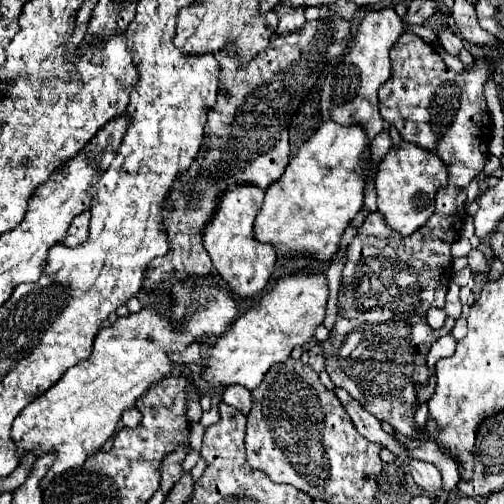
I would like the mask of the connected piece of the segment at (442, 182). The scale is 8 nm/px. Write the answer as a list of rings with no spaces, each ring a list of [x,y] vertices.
[[[403,143],[399,147],[393,147],[379,163],[375,177],[377,209],[383,213],[385,223],[391,229],[399,231],[401,235],[411,235],[427,223],[435,209],[435,195],[441,187],[447,185],[447,181],[447,167],[435,153],[421,149],[413,143]]]

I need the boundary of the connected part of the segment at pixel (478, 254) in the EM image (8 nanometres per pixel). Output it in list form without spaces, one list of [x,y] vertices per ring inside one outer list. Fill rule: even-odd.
[[[471,249],[469,255],[467,255],[467,261],[469,261],[469,267],[473,273],[485,273],[487,267],[489,267],[489,259],[483,251],[479,249]]]

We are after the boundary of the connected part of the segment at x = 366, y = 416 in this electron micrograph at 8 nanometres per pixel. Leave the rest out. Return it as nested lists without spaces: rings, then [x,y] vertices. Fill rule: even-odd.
[[[335,387],[335,395],[339,397],[339,401],[343,403],[343,407],[347,409],[347,413],[349,413],[349,417],[353,419],[353,423],[355,423],[355,427],[357,427],[357,431],[363,435],[363,437],[367,437],[369,441],[375,441],[375,443],[381,443],[383,447],[387,447],[389,451],[393,451],[401,461],[407,461],[409,457],[407,457],[407,453],[405,453],[405,449],[395,441],[395,439],[391,439],[383,429],[381,429],[381,423],[379,423],[379,419],[377,417],[373,417],[369,411],[365,411],[363,409],[363,405],[359,405],[347,391],[343,391],[343,389],[339,389],[339,387]]]

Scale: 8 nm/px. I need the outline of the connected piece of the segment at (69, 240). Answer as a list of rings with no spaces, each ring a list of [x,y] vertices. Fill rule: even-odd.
[[[87,211],[87,213],[81,213],[79,217],[75,217],[75,221],[71,223],[71,227],[69,227],[69,231],[67,231],[67,237],[63,239],[65,245],[75,247],[75,245],[87,241],[87,229],[89,229],[89,221],[91,221],[89,217],[91,217],[89,211]]]

